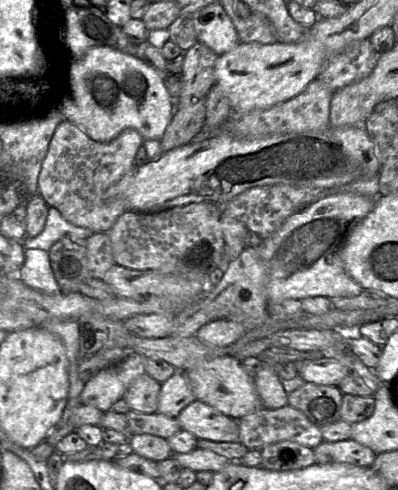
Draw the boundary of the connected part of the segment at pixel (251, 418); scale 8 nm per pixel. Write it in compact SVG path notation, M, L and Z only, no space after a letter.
M290 405L276 409L261 407L255 412L239 419L238 425L239 441L248 450L261 450L266 445L284 440L293 441L314 449L324 441L321 428L312 423L300 410Z

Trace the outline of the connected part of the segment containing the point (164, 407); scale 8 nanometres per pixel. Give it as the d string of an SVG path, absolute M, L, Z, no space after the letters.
M177 370L162 384L157 413L176 418L190 403L196 400L185 371Z

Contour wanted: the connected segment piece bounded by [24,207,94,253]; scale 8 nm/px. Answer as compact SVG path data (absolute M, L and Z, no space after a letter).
M49 207L43 231L35 237L26 236L24 246L26 249L38 249L49 253L51 247L65 236L77 236L87 240L93 234L92 230L68 222L56 208Z

